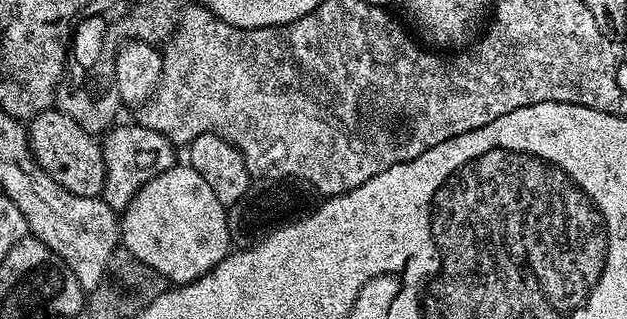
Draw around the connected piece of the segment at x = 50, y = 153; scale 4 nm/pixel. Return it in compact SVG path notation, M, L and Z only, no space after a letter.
M50 108L30 119L27 126L27 143L39 165L61 188L82 198L102 195L105 184L105 160L96 135L85 132L77 120L65 116L58 108Z

